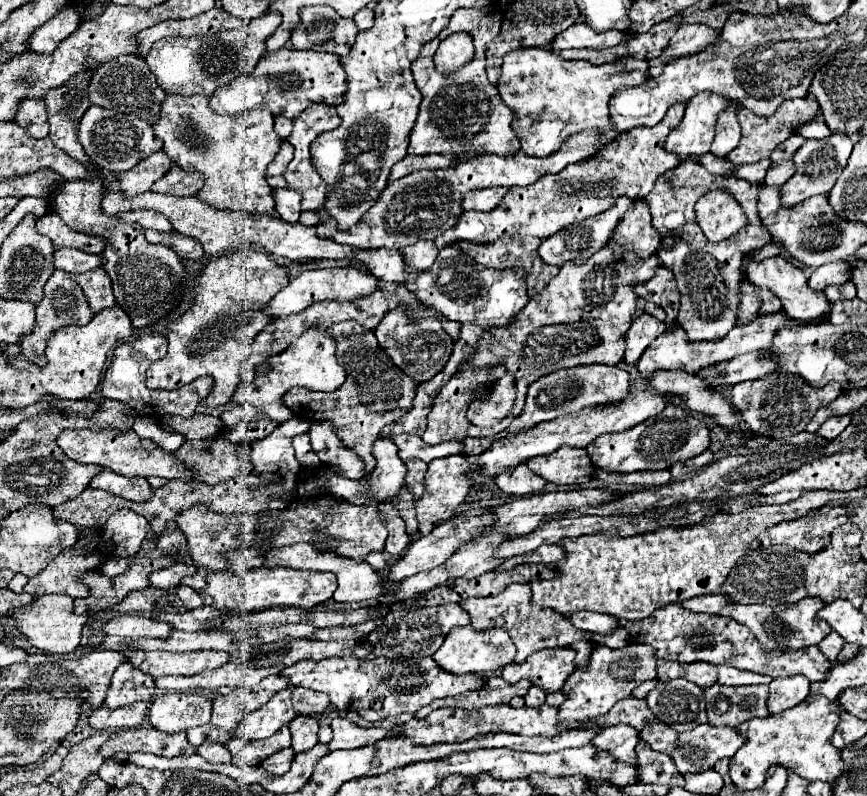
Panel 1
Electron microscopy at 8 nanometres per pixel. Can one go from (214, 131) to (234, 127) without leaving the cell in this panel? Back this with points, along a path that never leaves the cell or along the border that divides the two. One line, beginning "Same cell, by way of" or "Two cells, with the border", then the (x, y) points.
Same cell, by way of (224, 128)

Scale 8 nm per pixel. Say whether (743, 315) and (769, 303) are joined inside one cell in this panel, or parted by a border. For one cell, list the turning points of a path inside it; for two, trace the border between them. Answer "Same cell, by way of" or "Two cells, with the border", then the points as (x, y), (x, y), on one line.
Two cells, with the border (756, 287), (755, 295), (760, 299), (761, 302), (759, 314)

